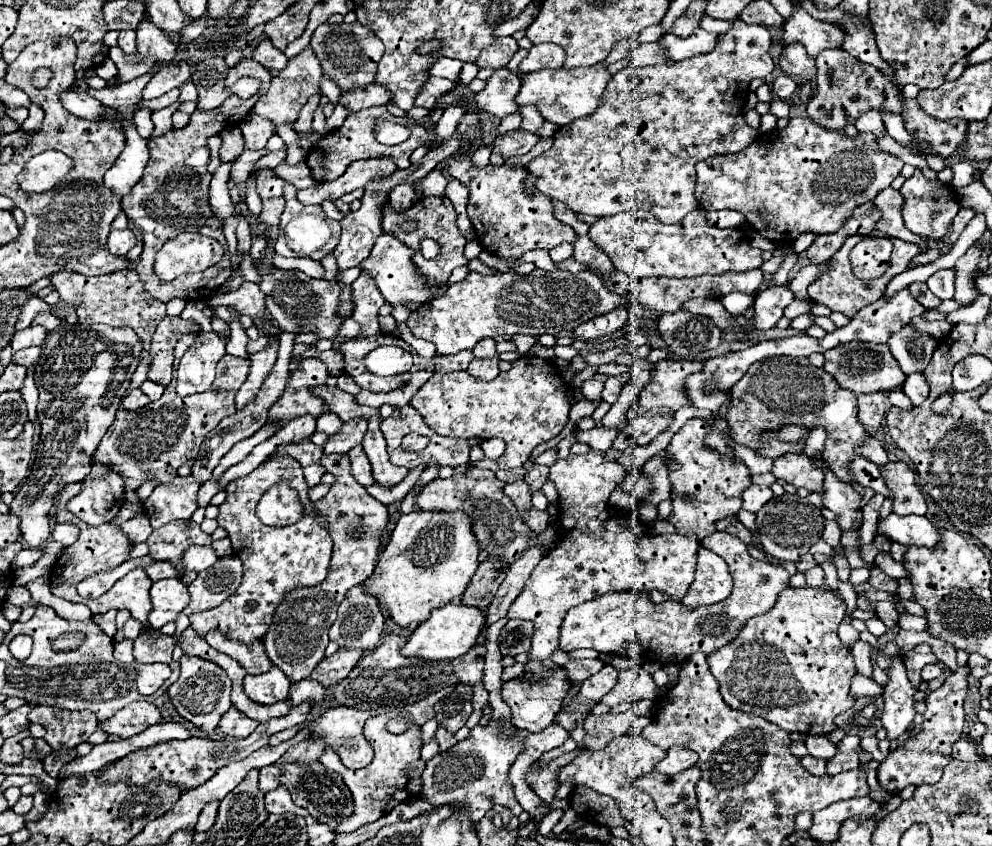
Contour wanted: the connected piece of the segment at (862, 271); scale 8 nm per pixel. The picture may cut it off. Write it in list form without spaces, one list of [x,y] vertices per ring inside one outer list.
[[[865,237],[851,251],[851,269],[859,279],[875,279],[890,265],[893,245],[887,238]]]

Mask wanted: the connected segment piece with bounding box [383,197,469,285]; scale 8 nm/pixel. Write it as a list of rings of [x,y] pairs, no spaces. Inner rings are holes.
[[[423,197],[421,201],[417,201],[411,209],[407,209],[403,213],[395,213],[391,209],[391,205],[387,205],[385,207],[385,217],[383,217],[383,231],[395,235],[397,239],[401,239],[407,247],[411,247],[415,251],[413,253],[413,263],[427,277],[429,283],[437,283],[437,285],[447,283],[447,279],[449,279],[449,275],[455,267],[469,263],[463,255],[463,247],[465,247],[467,241],[465,241],[465,237],[461,235],[461,231],[457,227],[457,213],[455,213],[455,209],[453,209],[453,205],[447,197]],[[405,221],[417,223],[417,229],[415,231],[403,231],[401,223],[405,223]],[[425,237],[431,237],[441,245],[441,253],[435,259],[429,259],[429,261],[419,253],[419,243]]]

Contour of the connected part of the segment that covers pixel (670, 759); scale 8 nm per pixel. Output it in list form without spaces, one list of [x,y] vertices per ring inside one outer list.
[[[671,747],[667,751],[667,757],[657,763],[657,771],[659,773],[667,773],[667,775],[675,775],[675,773],[681,773],[689,767],[693,767],[697,763],[697,755],[695,751],[687,749],[687,747]]]

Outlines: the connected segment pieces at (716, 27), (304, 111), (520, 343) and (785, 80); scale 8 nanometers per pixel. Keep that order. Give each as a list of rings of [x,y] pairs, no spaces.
[[[705,16],[700,22],[700,27],[709,32],[721,34],[727,32],[732,26],[732,23],[732,21],[717,20],[709,16]]]
[[[315,94],[311,96],[299,113],[298,119],[293,122],[292,127],[300,133],[309,134],[313,121],[313,114],[320,103],[321,96]]]
[[[506,335],[505,337],[516,345],[517,351],[521,355],[526,354],[537,342],[537,338],[531,335]]]
[[[781,75],[781,77],[777,77],[777,79],[773,81],[773,95],[775,95],[777,99],[787,101],[787,99],[795,93],[795,89],[797,89],[795,81],[793,81],[791,77],[787,77],[787,75]]]

